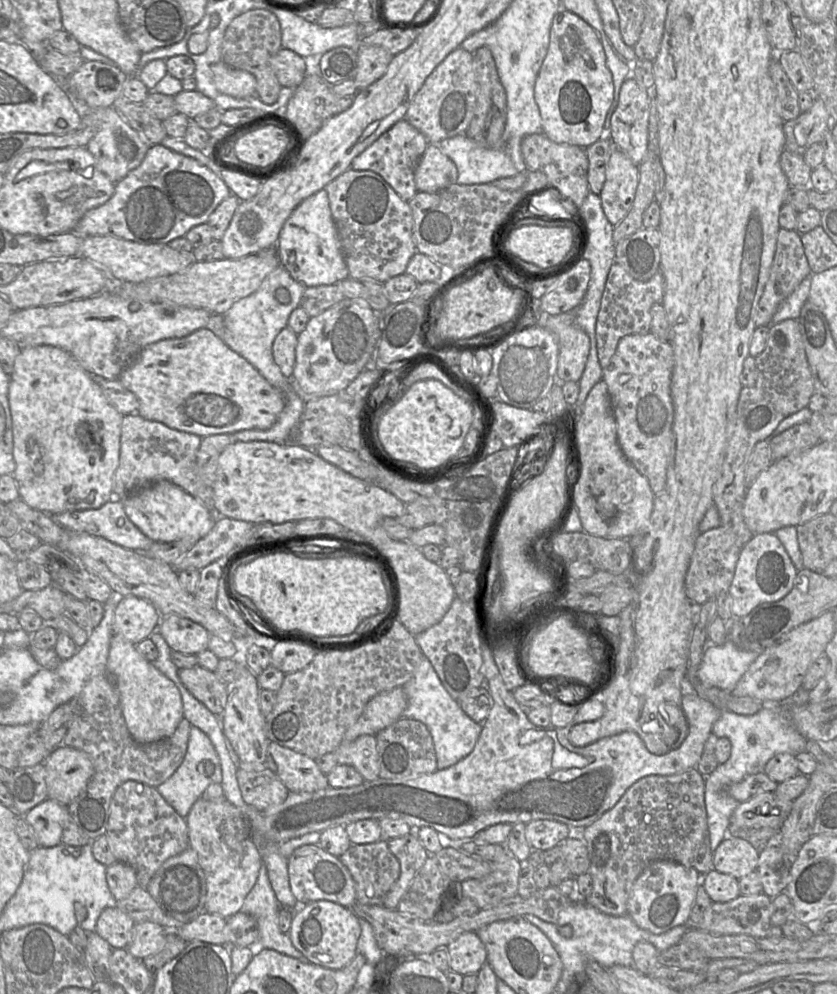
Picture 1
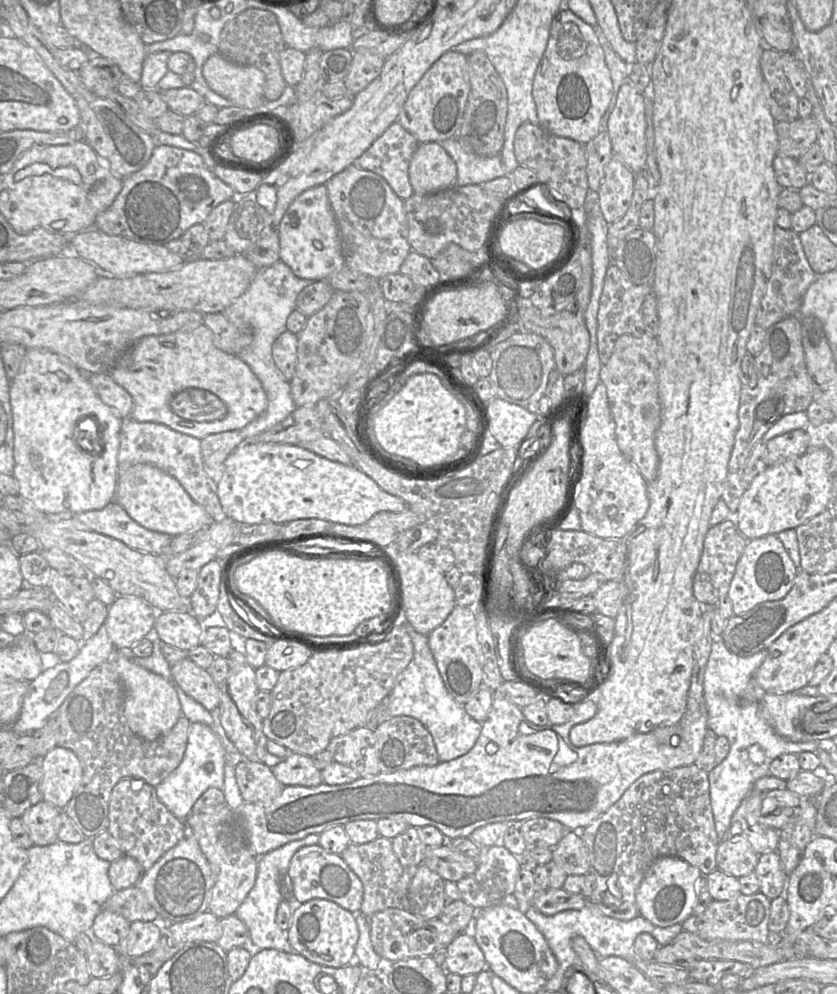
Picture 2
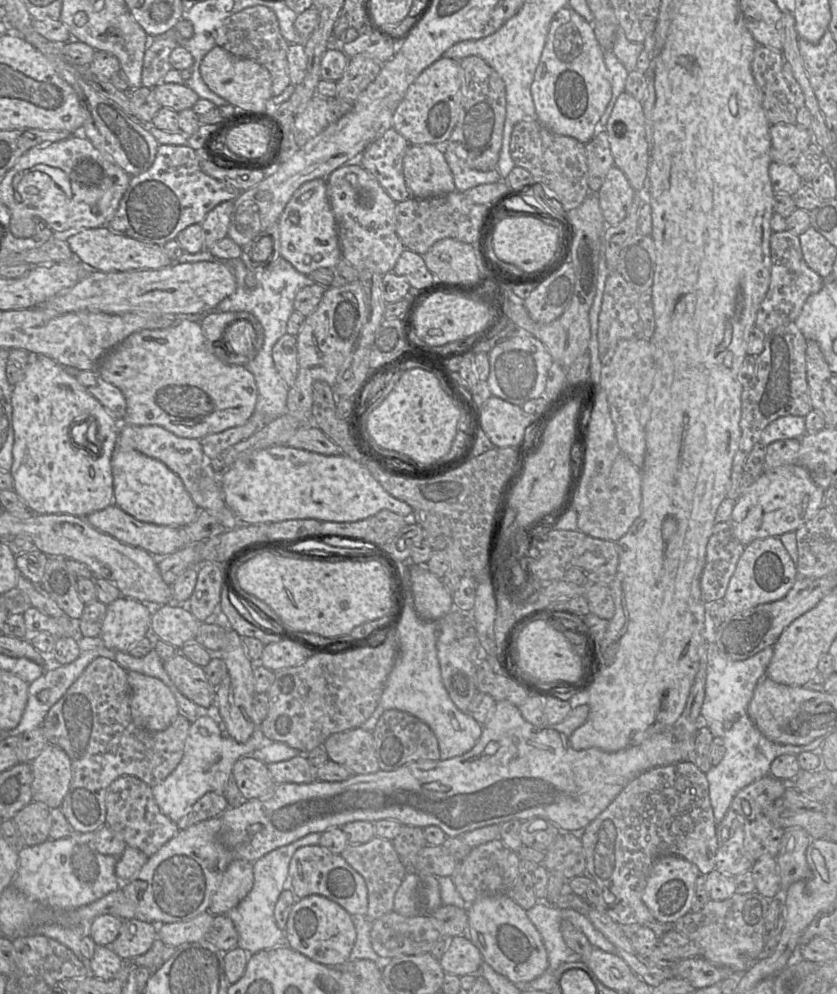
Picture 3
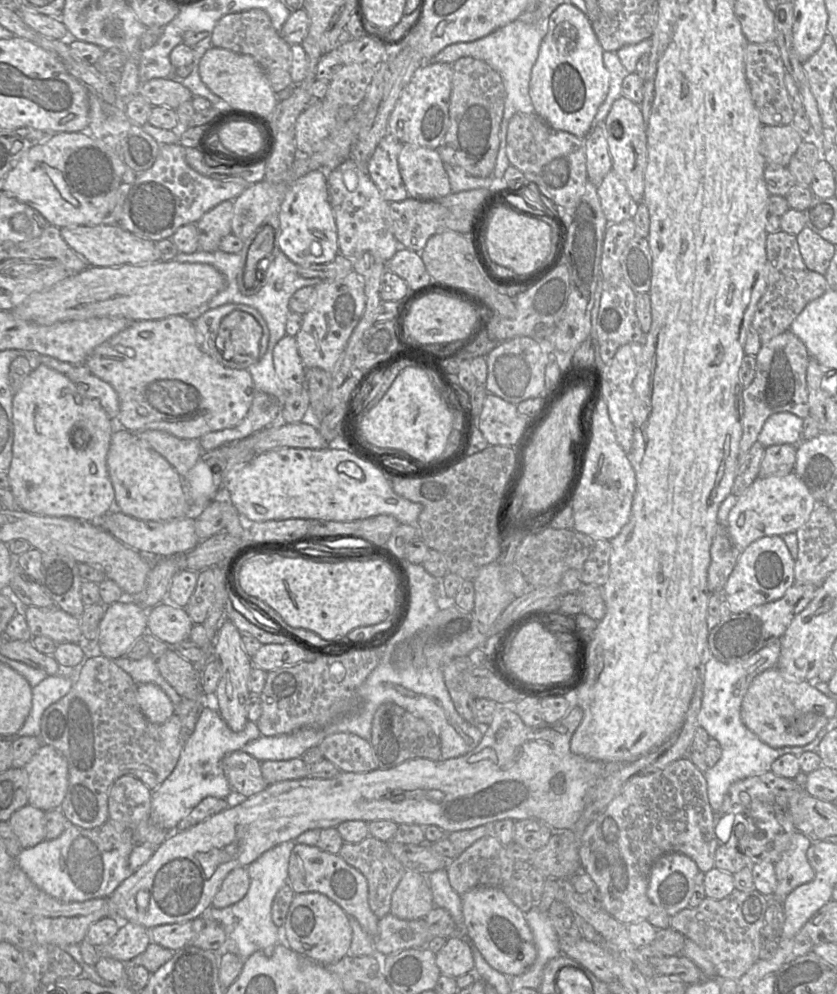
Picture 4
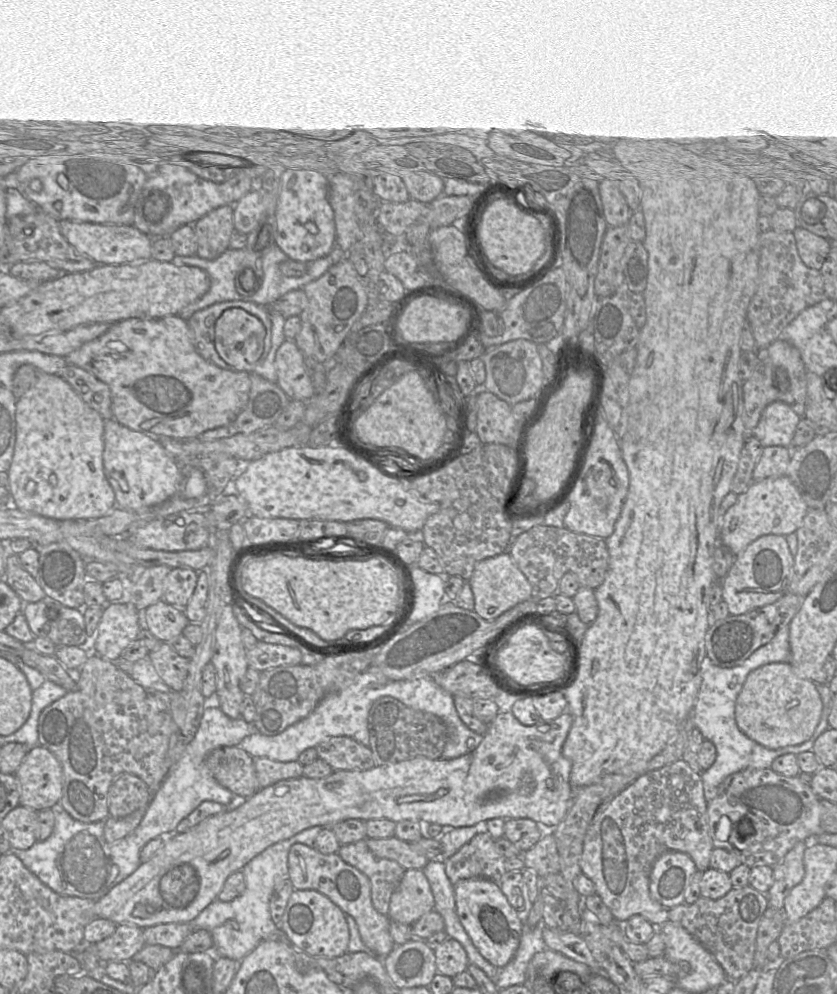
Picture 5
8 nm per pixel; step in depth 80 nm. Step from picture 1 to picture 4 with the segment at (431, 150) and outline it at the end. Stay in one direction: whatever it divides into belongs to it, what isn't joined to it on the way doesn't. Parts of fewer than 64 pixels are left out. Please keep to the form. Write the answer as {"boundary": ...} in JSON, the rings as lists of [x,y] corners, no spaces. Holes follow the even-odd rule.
{"boundary":[[[404,143],[398,164],[409,197],[439,200],[452,193],[444,162],[437,149]]]}

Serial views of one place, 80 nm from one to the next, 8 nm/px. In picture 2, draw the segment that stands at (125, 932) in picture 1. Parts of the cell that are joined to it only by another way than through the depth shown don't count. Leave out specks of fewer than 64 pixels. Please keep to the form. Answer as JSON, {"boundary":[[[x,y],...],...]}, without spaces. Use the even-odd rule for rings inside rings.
{"boundary":[[[103,908],[95,917],[90,934],[103,943],[117,948],[126,936],[130,922],[122,915]]]}

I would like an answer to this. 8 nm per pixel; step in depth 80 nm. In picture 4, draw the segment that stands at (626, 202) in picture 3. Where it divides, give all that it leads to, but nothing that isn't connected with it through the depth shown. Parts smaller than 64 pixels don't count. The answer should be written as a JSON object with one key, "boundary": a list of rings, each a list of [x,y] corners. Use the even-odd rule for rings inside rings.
{"boundary":[[[611,170],[597,189],[603,213],[609,223],[621,223],[634,217],[637,203],[630,196],[625,184]]]}

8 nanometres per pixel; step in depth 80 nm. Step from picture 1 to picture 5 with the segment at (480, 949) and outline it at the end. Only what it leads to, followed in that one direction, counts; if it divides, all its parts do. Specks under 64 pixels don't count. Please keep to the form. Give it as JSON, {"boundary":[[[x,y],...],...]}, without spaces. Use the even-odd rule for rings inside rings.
{"boundary":[[[448,937],[434,950],[434,954],[437,972],[450,978],[467,971],[470,964],[464,947],[453,938]]]}

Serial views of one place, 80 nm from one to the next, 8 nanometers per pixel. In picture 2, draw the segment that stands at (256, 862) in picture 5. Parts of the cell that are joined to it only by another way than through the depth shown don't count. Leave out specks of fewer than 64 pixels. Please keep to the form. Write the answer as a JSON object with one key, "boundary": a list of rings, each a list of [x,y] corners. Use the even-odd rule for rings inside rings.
{"boundary":[[[310,834],[301,840],[291,841],[258,858],[256,882],[235,915],[244,922],[250,934],[250,942],[258,949],[276,949],[287,953],[297,953],[283,931],[277,924],[276,913],[282,900],[281,880],[286,875],[291,858],[302,847],[319,843],[320,834]]]}

